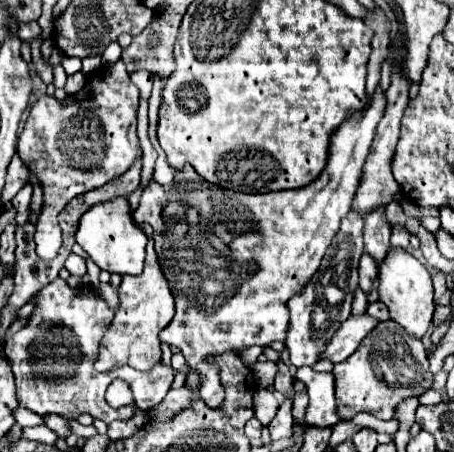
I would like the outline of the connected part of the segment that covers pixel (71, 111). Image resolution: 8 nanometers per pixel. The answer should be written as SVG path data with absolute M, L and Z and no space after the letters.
M120 61L106 65L98 69L86 83L86 87L74 95L66 95L62 101L58 101L54 95L42 95L34 107L28 113L28 119L24 121L24 129L18 137L18 157L24 161L24 165L30 169L30 173L38 179L38 185L44 191L44 203L42 211L36 223L36 253L42 259L54 259L58 255L60 243L62 243L62 231L56 221L58 213L66 207L70 199L76 195L82 195L90 189L106 185L110 179L122 175L138 157L140 143L136 137L136 111L138 111L138 87L130 81L130 75L126 71L126 65Z

